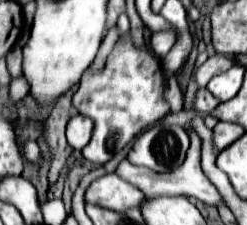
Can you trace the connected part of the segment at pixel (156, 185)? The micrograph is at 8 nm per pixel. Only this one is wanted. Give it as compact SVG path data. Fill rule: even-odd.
M191 131L191 147L189 147L189 151L187 151L187 157L185 157L183 165L181 165L181 167L177 167L175 171L169 171L169 173L155 173L155 171L151 171L151 169L131 165L127 159L123 159L123 161L117 165L115 173L117 173L121 179L125 179L127 183L131 183L131 185L139 187L139 189L143 191L143 195L145 195L145 197L163 197L163 195L173 197L173 195L185 195L185 197L197 197L197 199L201 199L201 201L203 201L203 203L207 203L207 205L223 203L223 199L221 199L219 191L211 185L211 181L209 181L209 179L205 177L205 173L201 171L199 153L201 153L199 137L197 137L197 133L195 133L195 131Z

